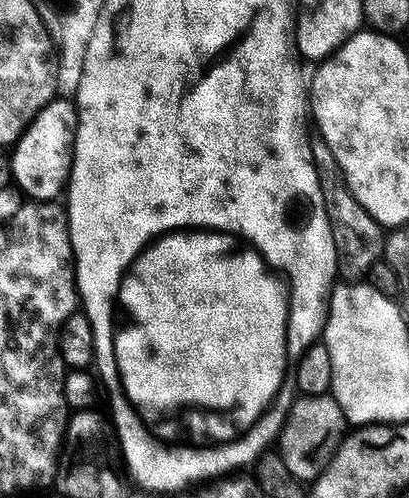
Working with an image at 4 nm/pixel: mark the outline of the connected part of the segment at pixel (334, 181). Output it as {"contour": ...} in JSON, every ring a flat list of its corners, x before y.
{"contour":[[312,145,311,155,315,161,321,196,325,200,325,208,333,232,333,244,337,248,338,277,349,282,366,279,370,275,371,265,383,257,384,227,380,226,377,220,373,220,373,216,369,216,369,212,365,212,361,204,357,204,357,200,345,184,345,176,337,164,337,156,333,156,333,152,329,152,327,146]]}

